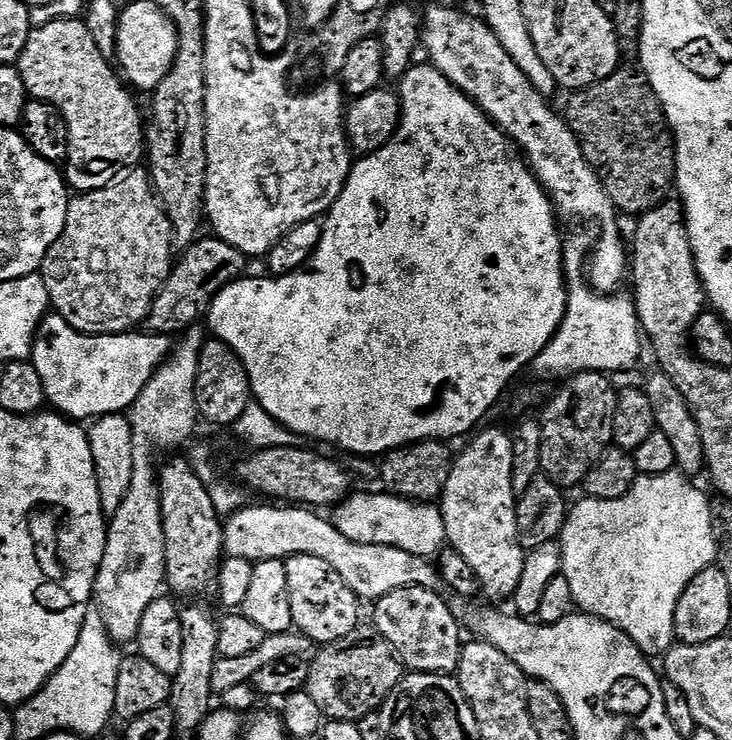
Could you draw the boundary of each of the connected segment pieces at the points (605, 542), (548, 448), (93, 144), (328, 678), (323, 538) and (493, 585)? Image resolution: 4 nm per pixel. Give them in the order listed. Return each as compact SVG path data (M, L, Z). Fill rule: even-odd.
M679 470L658 474L657 476L637 475L634 486L622 498L613 500L599 500L593 496L588 496L574 503L567 509L567 516L564 528L561 530L558 543L560 545L560 571L566 580L570 582L571 593L575 607L581 613L596 616L600 620L605 620L614 625L618 630L622 630L633 642L639 646L640 651L649 658L663 657L669 648L673 647L676 640L674 630L674 610L678 606L678 598L690 586L690 582L702 570L713 567L716 564L716 537L712 535L711 512L713 505L707 500L698 489L695 488L693 481Z
M578 372L569 375L556 392L556 397L548 404L542 415L542 462L540 470L564 490L583 485L586 474L596 465L598 458L612 444L614 434L614 406L616 405L617 385L612 385L602 372Z
M59 19L33 27L18 67L29 97L52 104L66 118L70 130L66 161L69 189L77 193L102 190L102 186L145 159L146 124L140 121L140 108L117 69L102 58L83 19Z
M373 626L356 628L346 638L323 645L316 657L311 657L306 691L314 698L318 710L328 720L360 721L384 707L384 701L406 674L403 661L394 646Z
M272 502L243 506L223 521L224 551L234 558L257 560L287 560L298 554L314 554L322 562L330 562L342 580L364 602L375 602L402 587L439 589L440 569L431 559L408 554L394 546L366 546L350 542L346 534L338 534L331 519L319 516L319 511L308 506L277 506Z
M488 428L485 432L479 432L477 431L467 441L469 444L465 446L464 453L461 456L459 453L453 459L450 478L446 482L438 507L446 522L449 545L458 550L469 563L470 568L474 570L475 576L479 578L483 595L492 600L502 600L506 597L509 599L516 593L526 558L526 551L520 542L520 533L516 522L518 497L514 494L512 485L512 471L514 470L512 437L507 431L503 432L500 428Z

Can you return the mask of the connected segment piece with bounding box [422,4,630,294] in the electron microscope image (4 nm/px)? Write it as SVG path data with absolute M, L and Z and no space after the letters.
M432 4L422 12L422 46L428 51L428 58L432 67L437 68L440 73L455 86L469 96L474 103L494 121L503 132L508 135L508 139L520 149L523 157L528 162L528 167L532 173L539 178L544 191L552 199L553 205L561 213L568 216L577 216L580 220L593 220L596 224L601 224L605 232L601 234L600 240L595 241L590 253L590 269L588 276L593 288L597 291L612 294L617 291L620 283L625 283L626 277L630 272L630 252L626 247L626 240L623 240L615 232L616 219L618 213L610 194L602 186L602 182L596 177L596 171L584 161L582 146L570 130L567 119L560 116L551 108L549 101L514 66L514 58L506 54L502 42L494 34L494 30L488 25L487 20L479 15L471 16L468 12L463 12L460 8L447 8L444 4Z

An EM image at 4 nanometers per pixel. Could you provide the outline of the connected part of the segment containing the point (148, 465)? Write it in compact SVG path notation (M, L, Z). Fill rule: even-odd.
M193 326L179 337L180 344L178 340L172 355L152 375L150 382L146 382L142 394L138 394L127 413L134 438L134 475L130 478L130 490L126 490L126 498L122 498L122 506L118 506L115 516L109 521L108 537L94 589L95 607L104 617L106 630L117 644L135 641L142 614L161 593L166 580L165 531L162 530L156 455L167 448L186 443L198 425L196 379L200 351L206 339L206 332L203 331L203 327Z

